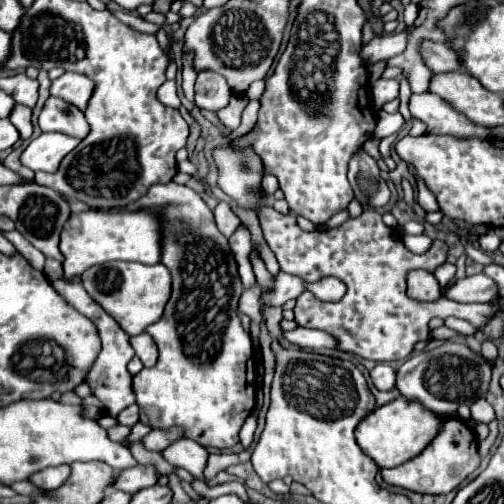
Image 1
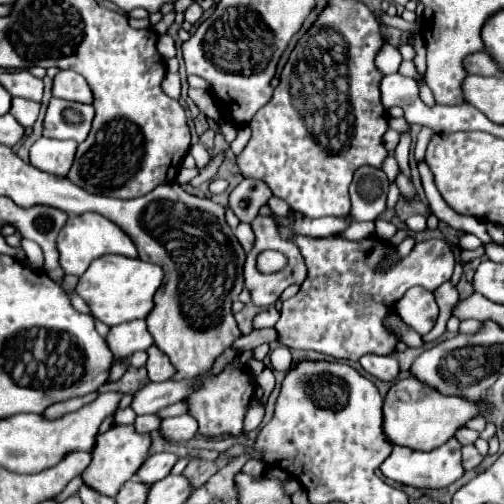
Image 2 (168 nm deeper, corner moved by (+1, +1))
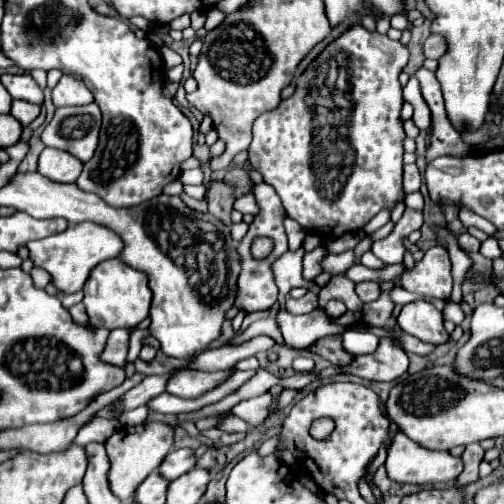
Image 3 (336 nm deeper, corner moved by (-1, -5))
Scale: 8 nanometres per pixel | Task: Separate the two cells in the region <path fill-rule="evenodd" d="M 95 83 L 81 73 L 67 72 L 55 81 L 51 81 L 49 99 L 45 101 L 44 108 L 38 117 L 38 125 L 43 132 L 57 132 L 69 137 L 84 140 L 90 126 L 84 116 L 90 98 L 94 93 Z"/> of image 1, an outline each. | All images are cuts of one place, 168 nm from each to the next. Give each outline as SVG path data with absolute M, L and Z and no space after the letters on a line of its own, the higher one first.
M67 72L55 81L51 81L49 96L60 97L85 111L94 93L95 83L81 73Z
M49 96L45 103L38 117L41 131L62 133L81 140L87 137L90 126L83 111L60 97Z

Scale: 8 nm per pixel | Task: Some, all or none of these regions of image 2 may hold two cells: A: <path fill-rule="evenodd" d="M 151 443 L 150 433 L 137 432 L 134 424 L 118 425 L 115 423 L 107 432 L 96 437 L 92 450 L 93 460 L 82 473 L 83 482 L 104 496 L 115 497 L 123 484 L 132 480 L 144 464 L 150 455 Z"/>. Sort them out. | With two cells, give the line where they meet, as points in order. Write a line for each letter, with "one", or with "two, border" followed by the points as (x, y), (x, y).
A: one

